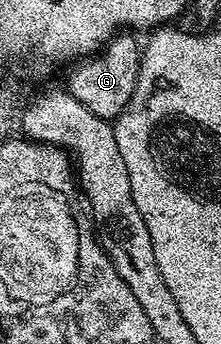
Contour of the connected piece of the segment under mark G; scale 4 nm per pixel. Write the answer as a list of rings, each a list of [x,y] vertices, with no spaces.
[[[117,34],[104,45],[98,52],[85,56],[73,63],[67,69],[68,84],[66,90],[86,110],[91,110],[93,114],[98,114],[98,118],[112,122],[123,112],[130,102],[130,98],[136,89],[138,74],[140,73],[140,57],[142,55],[141,45],[136,45],[136,40],[132,34]]]

